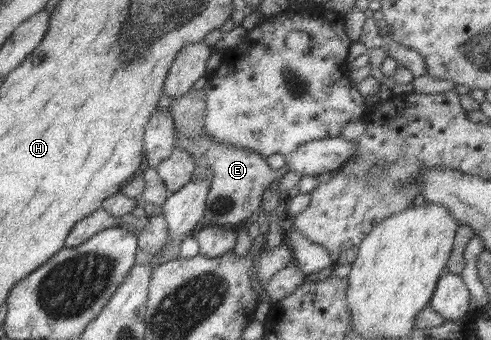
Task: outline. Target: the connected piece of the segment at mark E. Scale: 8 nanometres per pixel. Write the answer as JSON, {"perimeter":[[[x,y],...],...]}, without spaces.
{"perimeter":[[[202,89],[190,90],[171,99],[168,112],[173,117],[175,145],[191,155],[195,166],[206,166],[210,171],[204,215],[199,226],[219,225],[235,228],[259,208],[262,192],[278,180],[277,169],[271,169],[265,158],[254,150],[212,141],[204,129],[206,96]]]}

